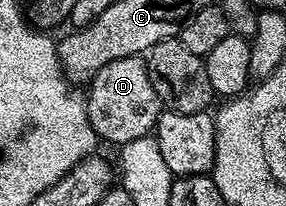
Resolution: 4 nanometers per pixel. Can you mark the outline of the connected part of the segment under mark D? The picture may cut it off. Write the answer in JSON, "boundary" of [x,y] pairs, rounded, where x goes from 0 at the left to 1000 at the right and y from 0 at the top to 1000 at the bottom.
{"boundary":[[[497,272],[367,306],[367,325],[318,379],[311,427],[318,437],[297,451],[308,587],[350,689],[378,684],[402,714],[427,714],[465,680],[510,670],[556,592],[563,495]]]}

